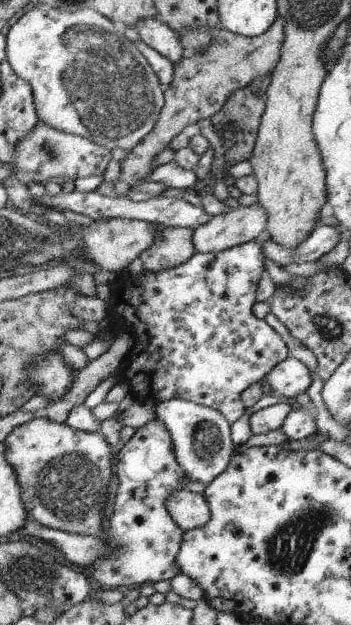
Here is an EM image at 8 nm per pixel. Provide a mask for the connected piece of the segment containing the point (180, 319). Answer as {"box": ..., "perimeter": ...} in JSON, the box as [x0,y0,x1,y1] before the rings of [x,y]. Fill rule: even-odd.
{"box":[107,235,289,426],"perimeter":[[[262,235],[252,242],[247,242],[246,244],[241,244],[240,246],[235,246],[234,248],[229,248],[222,252],[196,253],[184,264],[176,268],[171,268],[170,270],[161,272],[143,271],[141,275],[135,277],[130,277],[126,274],[122,278],[117,277],[115,282],[110,283],[111,298],[108,302],[107,318],[112,322],[113,328],[115,328],[115,335],[124,331],[127,332],[127,334],[131,334],[133,338],[131,350],[125,359],[124,367],[121,369],[118,382],[123,381],[124,384],[127,384],[127,386],[129,386],[129,391],[134,395],[136,400],[139,402],[153,402],[155,405],[157,405],[157,402],[161,402],[161,400],[182,399],[190,401],[194,404],[219,410],[219,412],[227,418],[227,422],[229,422],[230,426],[243,416],[245,407],[241,399],[241,394],[249,388],[251,384],[263,381],[264,377],[277,366],[277,364],[280,364],[289,357],[289,350],[285,342],[282,341],[281,336],[279,336],[264,319],[255,318],[255,314],[252,312],[253,306],[257,302],[256,293],[258,284],[261,278],[263,278],[263,272],[265,272],[266,269],[264,264],[266,255],[265,250],[263,250],[263,242],[265,242],[264,237],[268,237],[268,235]]]}

